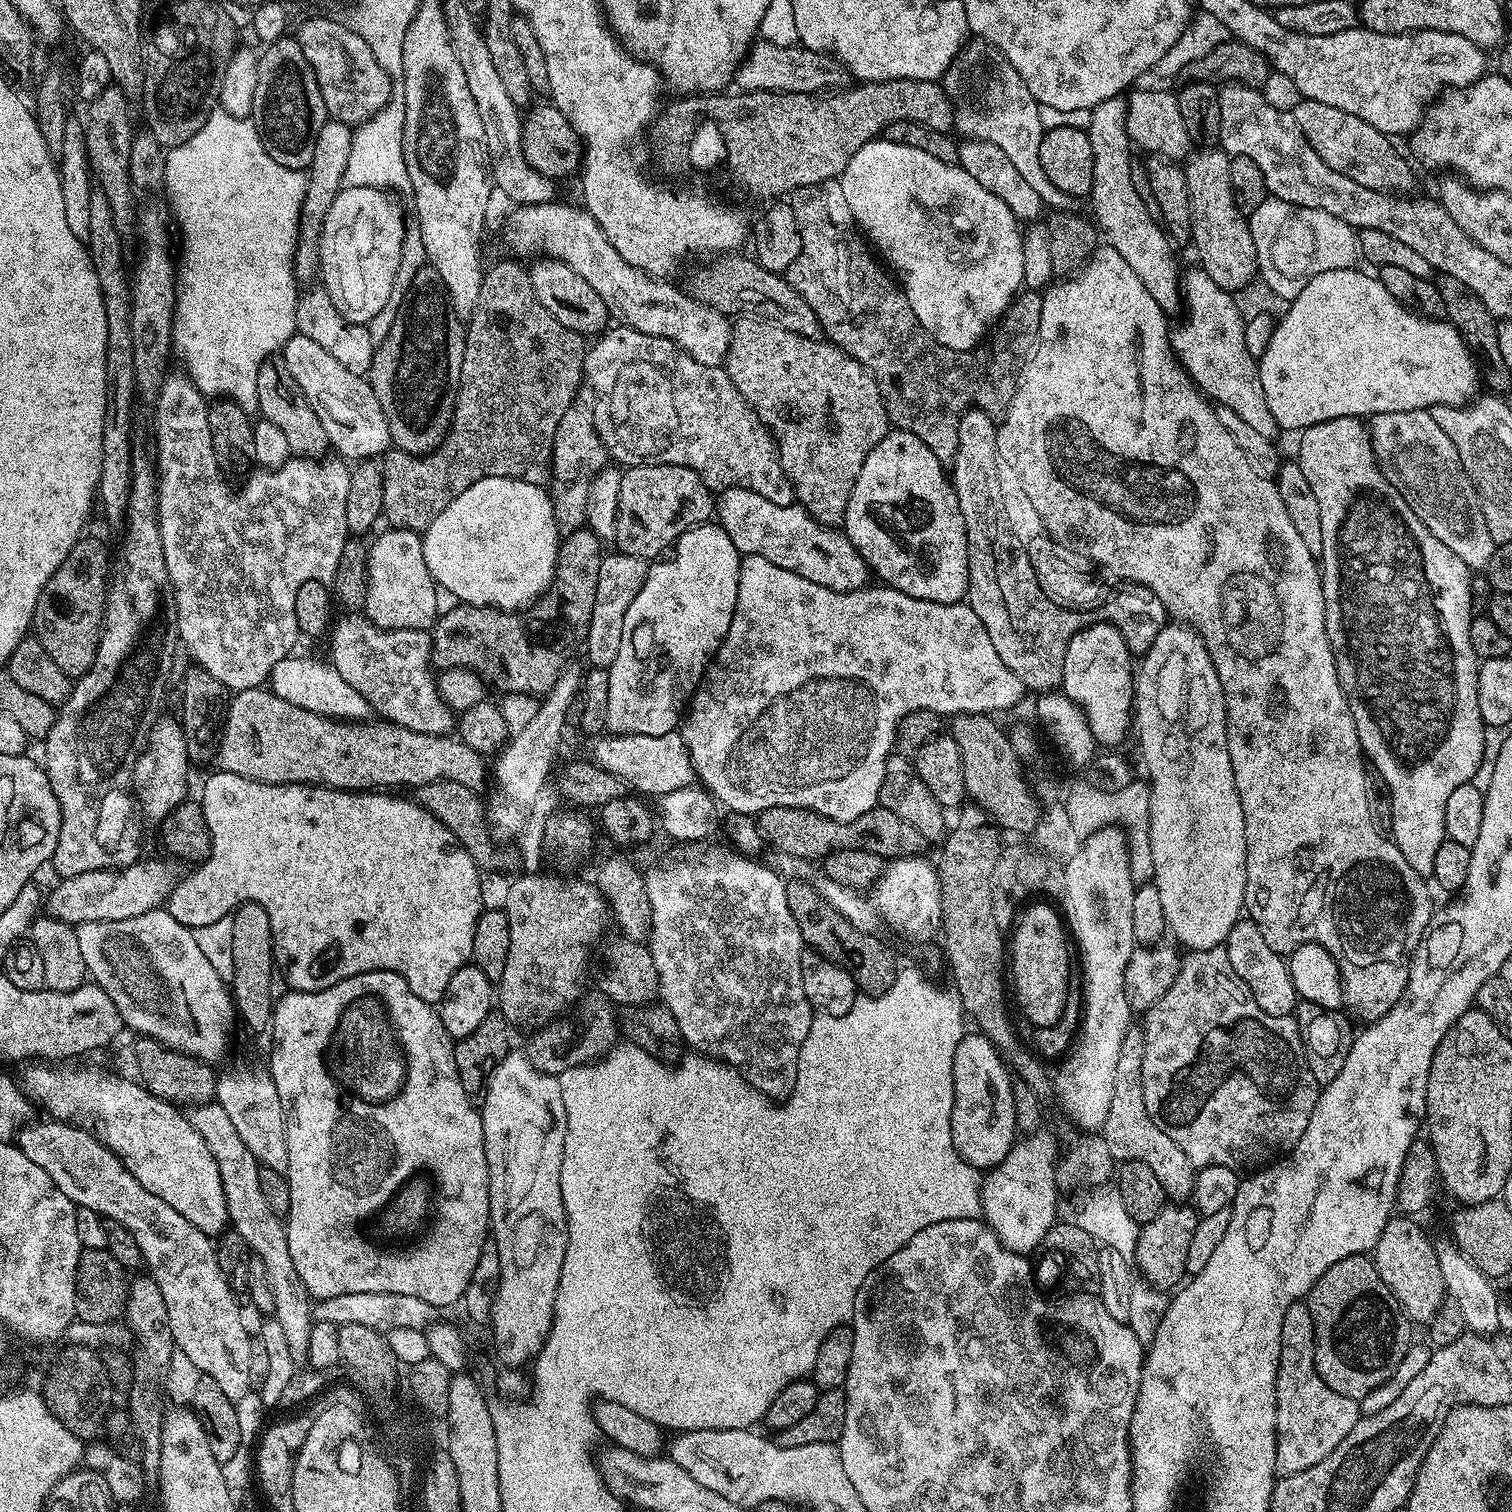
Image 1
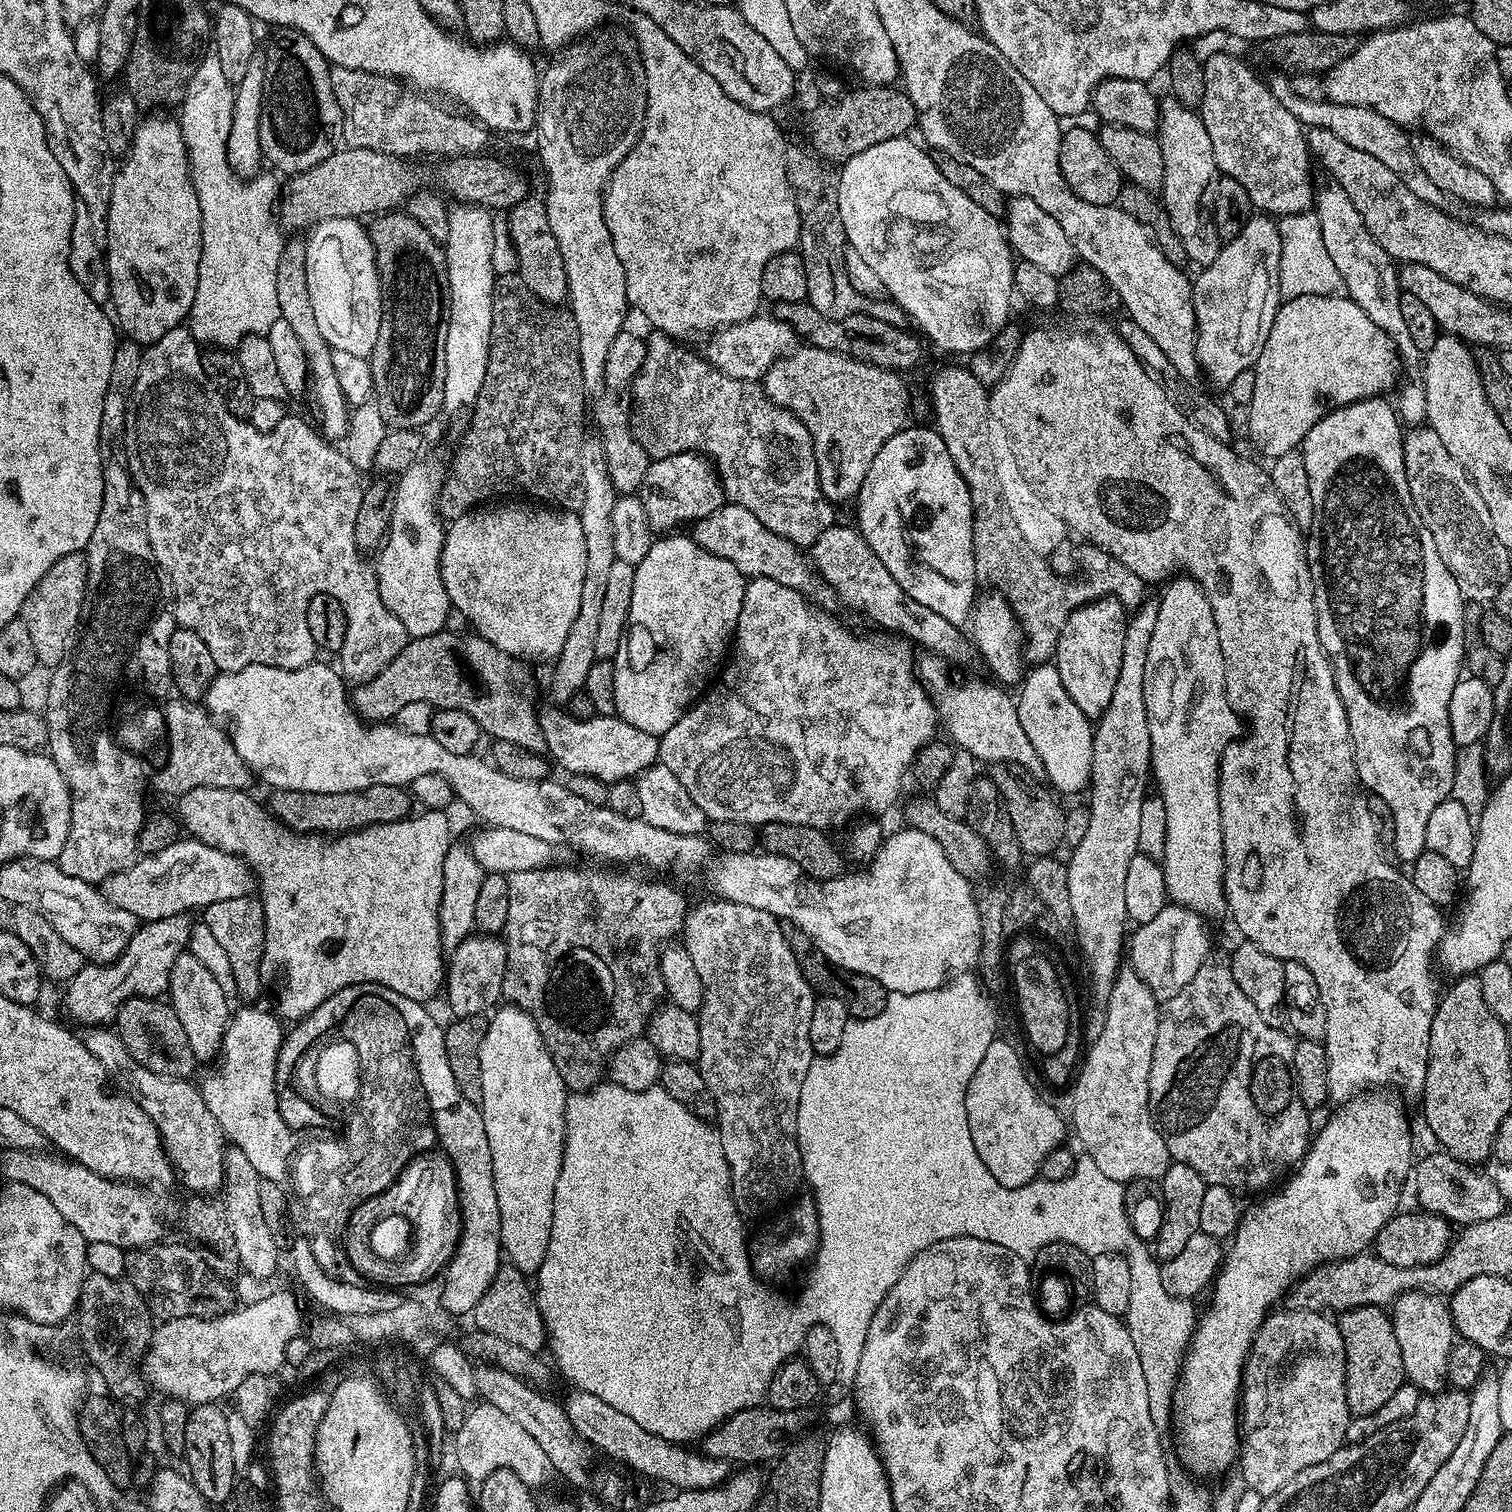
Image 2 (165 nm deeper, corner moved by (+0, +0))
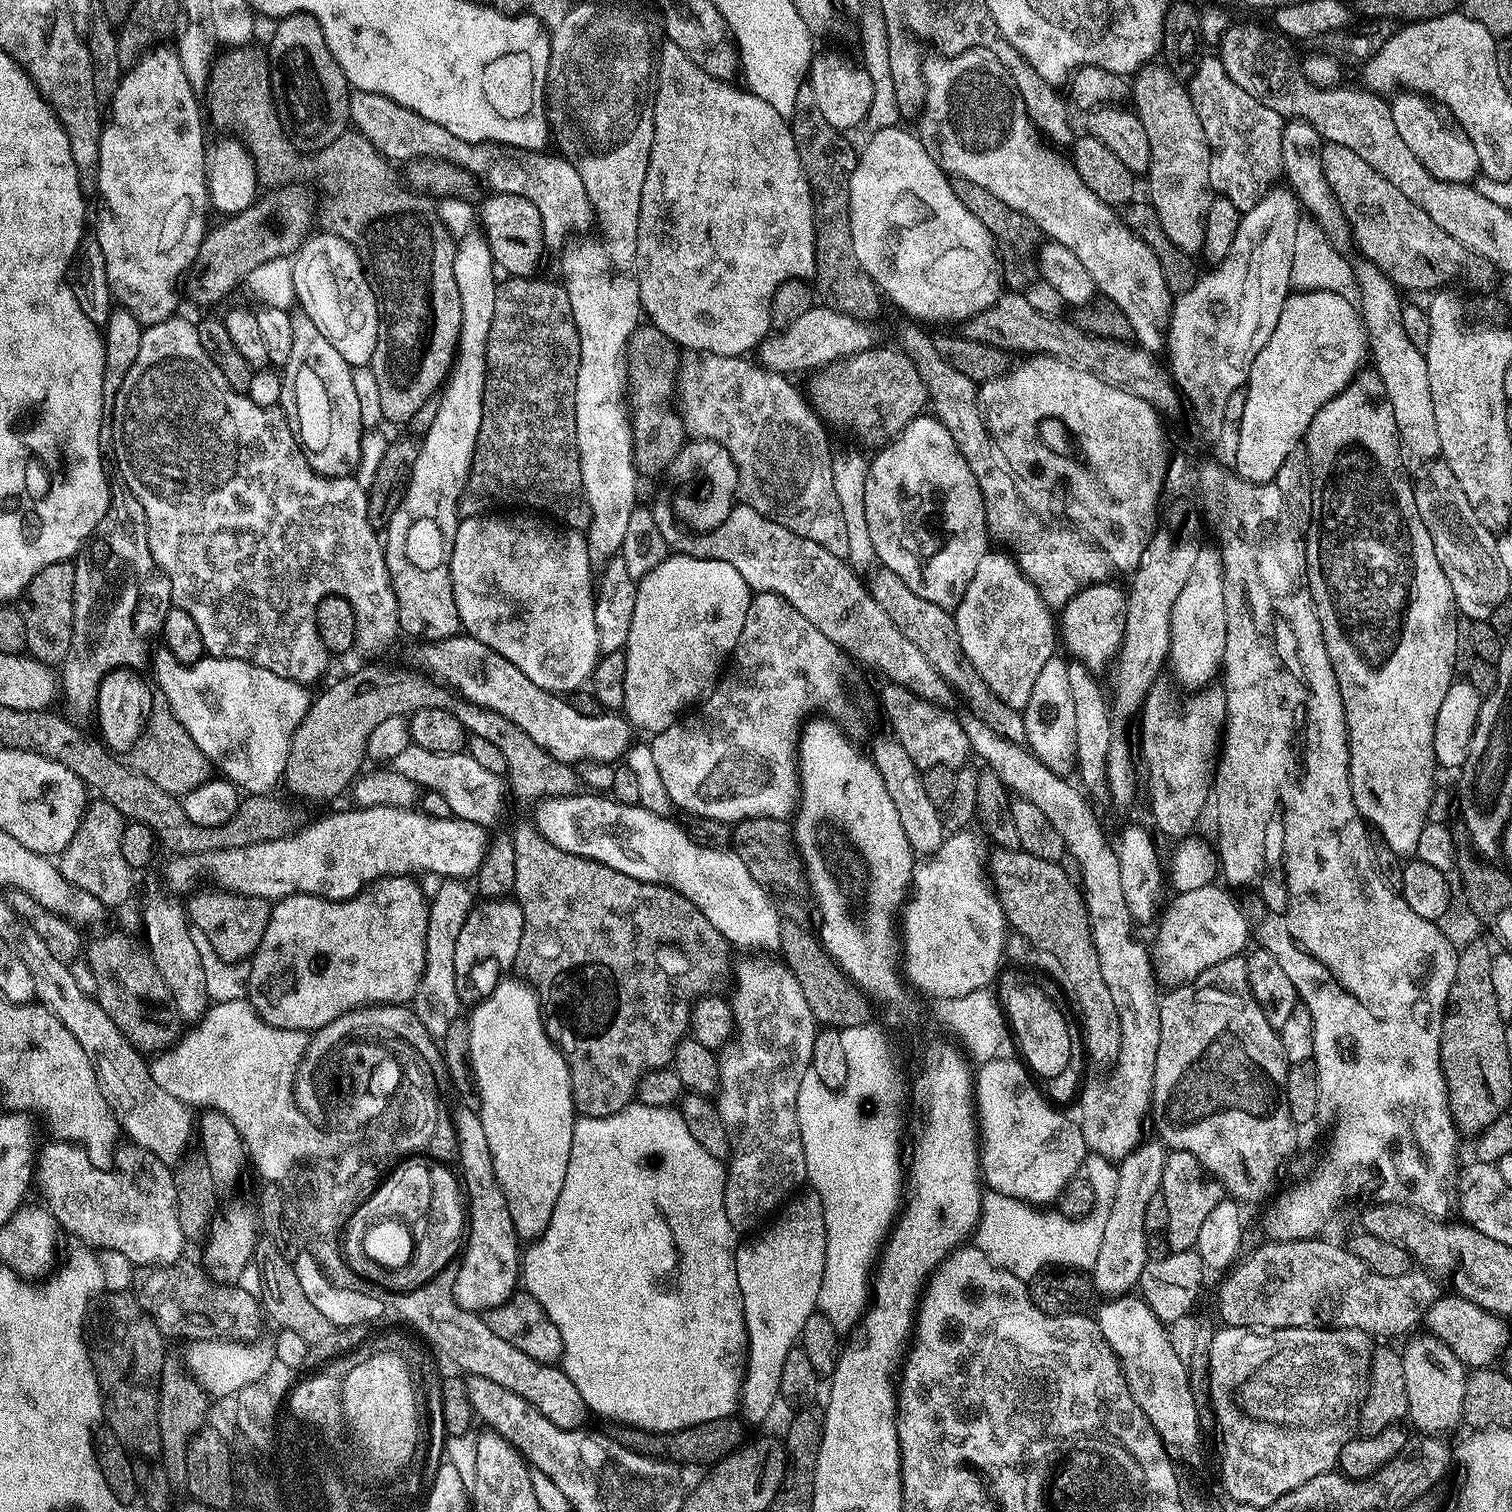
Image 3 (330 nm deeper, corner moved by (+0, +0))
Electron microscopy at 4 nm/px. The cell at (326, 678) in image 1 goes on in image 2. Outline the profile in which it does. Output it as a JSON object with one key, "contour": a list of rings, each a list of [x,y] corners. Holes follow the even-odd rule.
{"contour":[[[313,662],[302,666],[301,668],[275,668],[274,666],[262,666],[255,664],[254,666],[246,666],[237,672],[220,672],[214,678],[214,682],[210,685],[204,694],[202,701],[203,707],[207,709],[213,717],[219,718],[221,721],[229,720],[232,723],[230,727],[230,735],[232,745],[236,747],[236,753],[242,758],[242,762],[248,767],[253,777],[265,780],[269,784],[269,789],[279,790],[281,792],[289,792],[290,790],[298,790],[299,792],[313,792],[314,794],[346,794],[354,790],[362,790],[370,786],[378,786],[379,784],[399,784],[401,786],[410,786],[415,782],[416,778],[422,775],[441,775],[450,785],[451,791],[456,791],[461,802],[465,804],[472,812],[477,812],[484,819],[487,825],[497,828],[509,828],[510,830],[518,830],[522,834],[531,834],[534,838],[542,838],[544,842],[550,842],[557,846],[569,844],[572,848],[577,848],[580,852],[589,852],[592,856],[602,856],[608,860],[622,860],[628,862],[630,860],[641,860],[644,864],[650,864],[656,868],[696,868],[699,864],[707,865],[708,848],[710,844],[703,835],[687,836],[686,834],[670,834],[670,830],[658,830],[658,826],[650,826],[639,816],[623,816],[614,810],[610,810],[602,804],[595,804],[586,798],[582,798],[578,794],[574,794],[572,789],[563,783],[555,784],[552,778],[546,780],[515,780],[506,774],[502,774],[497,770],[495,764],[487,759],[479,760],[479,755],[473,754],[463,756],[462,754],[450,754],[450,750],[445,750],[439,742],[434,742],[432,735],[422,735],[407,732],[406,729],[397,726],[392,722],[372,722],[365,723],[359,712],[356,711],[351,699],[349,689],[344,689],[346,680],[343,675],[335,667],[331,668],[328,664],[320,664],[321,662]]]}

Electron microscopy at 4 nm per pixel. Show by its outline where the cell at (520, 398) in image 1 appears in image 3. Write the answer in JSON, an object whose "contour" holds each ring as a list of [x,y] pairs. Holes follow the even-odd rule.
{"contour":[[[514,276],[504,278],[496,285],[494,294],[494,322],[490,322],[490,334],[486,342],[486,362],[490,366],[500,364],[500,372],[489,371],[484,379],[482,394],[482,426],[478,430],[478,442],[472,459],[472,472],[468,476],[471,491],[493,500],[496,504],[509,504],[512,508],[533,508],[536,512],[545,512],[553,521],[559,522],[568,530],[586,530],[592,521],[590,502],[582,486],[582,466],[578,454],[578,438],[576,437],[576,403],[574,394],[578,390],[578,362],[580,361],[580,339],[578,326],[574,322],[574,310],[570,306],[567,287],[563,283],[555,284],[552,280],[536,280],[532,276]]]}

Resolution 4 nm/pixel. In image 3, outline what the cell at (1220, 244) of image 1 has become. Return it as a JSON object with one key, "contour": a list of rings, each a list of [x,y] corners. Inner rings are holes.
{"contour":[[[1149,62],[1131,77],[1130,104],[1146,129],[1146,138],[1150,138],[1150,164],[1146,173],[1147,199],[1158,214],[1158,222],[1162,222],[1162,230],[1166,230],[1166,238],[1170,238],[1170,242],[1174,242],[1178,250],[1189,254],[1199,253],[1204,247],[1204,219],[1210,203],[1208,183],[1212,152],[1208,148],[1202,122],[1198,122],[1198,114],[1194,110],[1194,102],[1185,81],[1179,80],[1163,63]]]}

